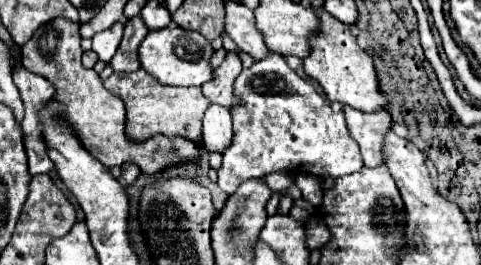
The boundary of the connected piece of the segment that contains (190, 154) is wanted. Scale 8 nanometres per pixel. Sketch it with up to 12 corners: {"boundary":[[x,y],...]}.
{"boundary":[[80,23],[38,27],[22,63],[56,87],[78,137],[106,167],[156,175],[200,163],[200,145],[130,141],[126,107],[82,67]]}

